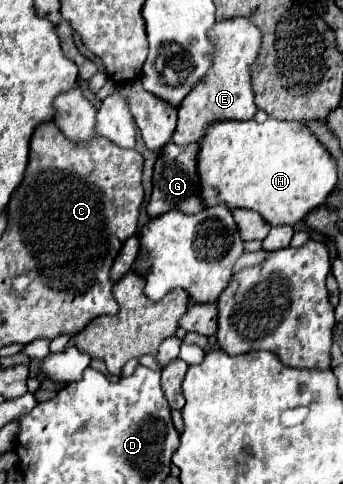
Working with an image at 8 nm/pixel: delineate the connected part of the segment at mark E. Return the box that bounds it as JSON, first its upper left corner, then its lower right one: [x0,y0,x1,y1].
[173,17,261,145]

